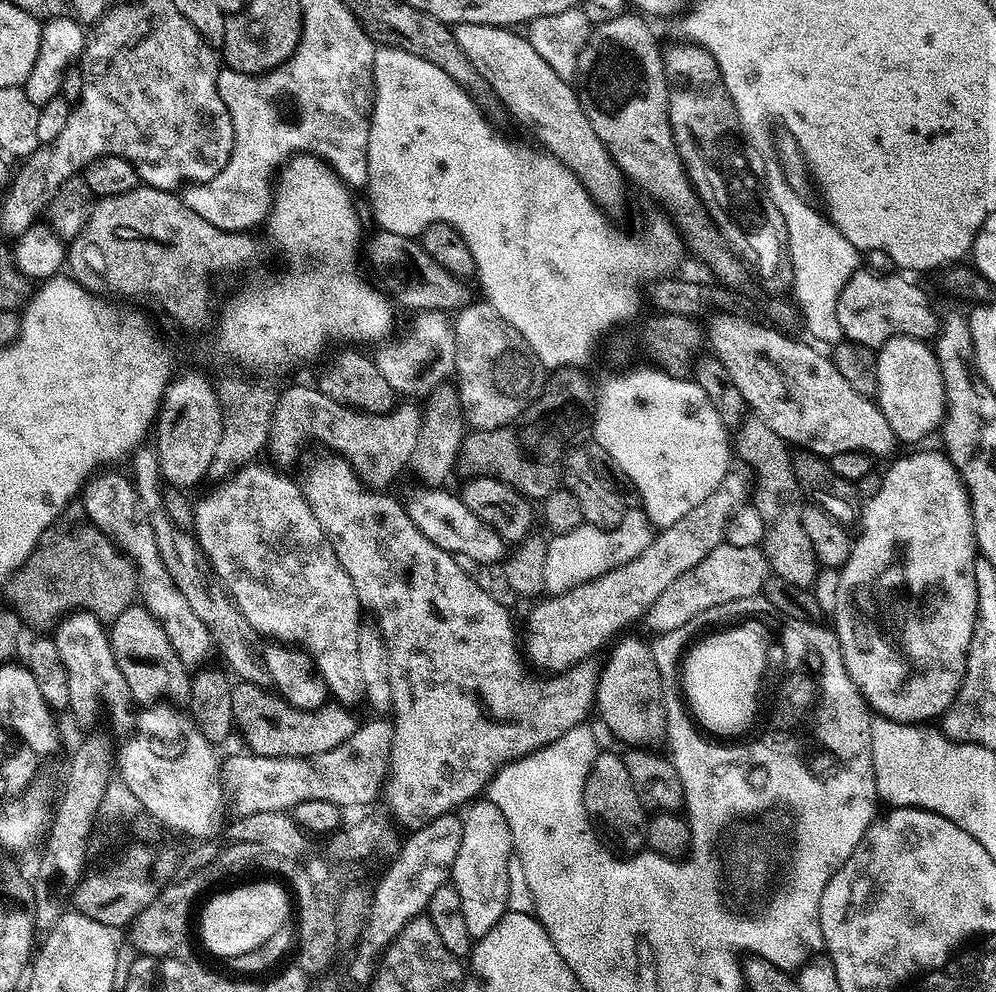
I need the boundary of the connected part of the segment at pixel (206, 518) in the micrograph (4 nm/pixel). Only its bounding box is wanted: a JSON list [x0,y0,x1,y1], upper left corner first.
[194,466,365,706]

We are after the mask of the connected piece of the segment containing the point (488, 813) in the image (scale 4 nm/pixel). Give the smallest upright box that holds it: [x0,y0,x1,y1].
[450,798,513,938]

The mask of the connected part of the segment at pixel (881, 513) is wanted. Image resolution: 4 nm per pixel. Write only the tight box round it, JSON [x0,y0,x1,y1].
[830,451,978,724]

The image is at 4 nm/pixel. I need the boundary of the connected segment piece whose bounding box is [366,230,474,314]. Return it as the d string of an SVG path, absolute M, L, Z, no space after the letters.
M383 230L373 231L372 241L367 241L366 252L376 267L376 276L381 280L383 291L397 305L404 308L413 308L413 313L442 312L455 314L460 309L473 303L474 296L468 289L467 279L450 274L426 250L420 245L419 239L403 236L402 234L390 234Z

